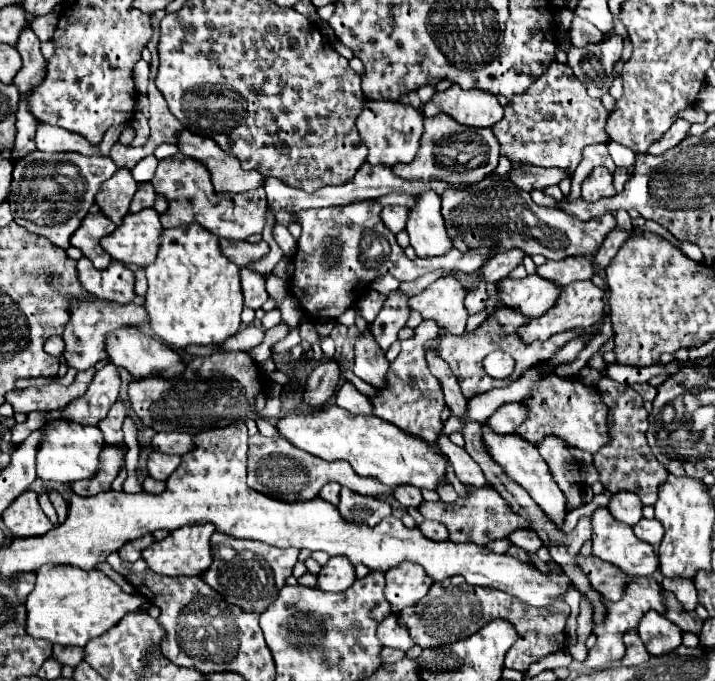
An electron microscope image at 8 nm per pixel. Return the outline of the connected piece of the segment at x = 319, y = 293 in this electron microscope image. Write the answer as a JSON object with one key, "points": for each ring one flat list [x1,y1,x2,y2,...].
{"points":[[353,202,349,206,331,206,299,212,279,210,275,214,277,222,283,226,299,220,303,228,297,242,297,254,293,256,295,274,291,282,291,292,301,302,301,308,311,320,335,320,355,304,355,300,365,292,367,284,371,284,371,280,375,280,377,276,391,274,397,280,405,282,439,268,475,272,493,256,495,244,491,240,481,240,481,244,467,254,451,250,447,258,409,260,403,254,403,248,397,244,395,234,383,224,381,210,383,206,379,202]]}

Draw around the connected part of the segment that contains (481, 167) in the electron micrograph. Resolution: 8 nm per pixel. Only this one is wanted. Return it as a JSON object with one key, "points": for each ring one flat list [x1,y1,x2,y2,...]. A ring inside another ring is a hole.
{"points":[[447,114,425,118,425,130,421,136,421,148,409,166,393,166,393,174,403,180,445,180,451,184,479,182,497,168,499,140,491,134,491,128,471,128,455,122],[485,158,485,164,481,164]]}

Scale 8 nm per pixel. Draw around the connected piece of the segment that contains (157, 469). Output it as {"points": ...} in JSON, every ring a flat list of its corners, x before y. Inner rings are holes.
{"points":[[151,452,147,468,149,468,151,478,167,480,177,470,179,464,181,464,181,456,169,456,169,454,163,454,163,452]]}

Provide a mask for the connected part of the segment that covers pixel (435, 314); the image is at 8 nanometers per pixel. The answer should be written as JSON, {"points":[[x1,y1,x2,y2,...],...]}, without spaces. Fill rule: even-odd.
{"points":[[439,278,425,292,409,298,409,310,415,310,423,320,435,320,439,328,451,334,463,334,469,318,463,304,465,290,457,278]]}

